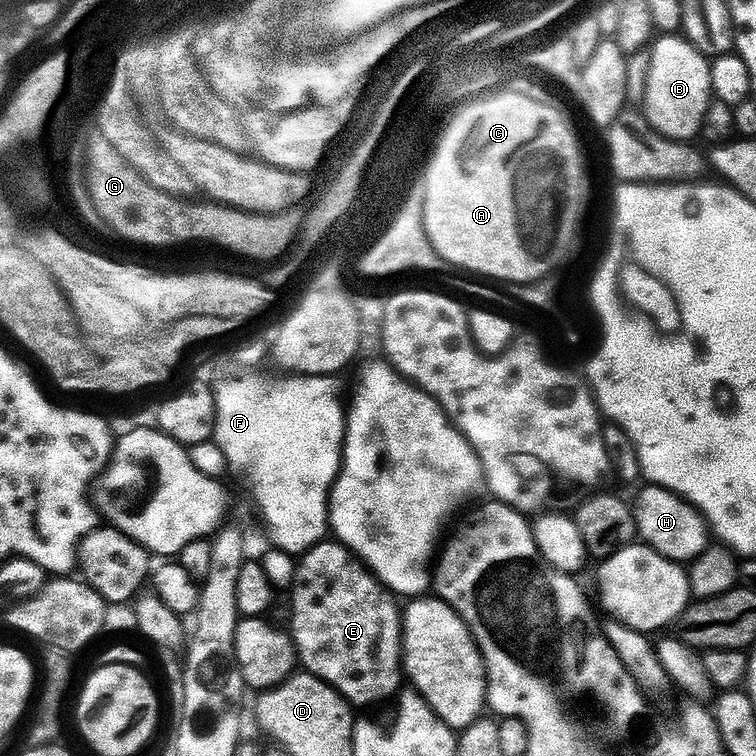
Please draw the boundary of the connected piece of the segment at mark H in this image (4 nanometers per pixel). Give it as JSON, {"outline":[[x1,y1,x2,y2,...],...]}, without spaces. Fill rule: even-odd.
{"outline":[[644,486,634,503,634,513,639,539,670,560,691,562,710,547,708,521,687,500,670,490]]}

